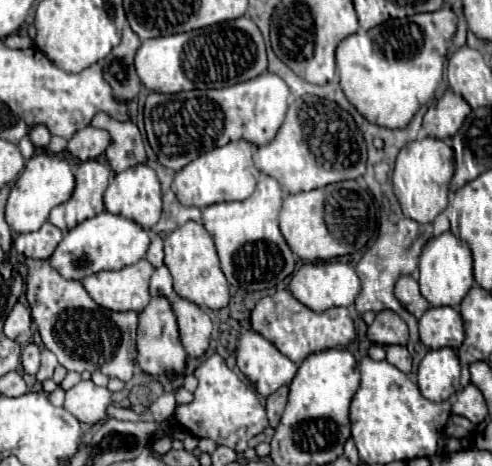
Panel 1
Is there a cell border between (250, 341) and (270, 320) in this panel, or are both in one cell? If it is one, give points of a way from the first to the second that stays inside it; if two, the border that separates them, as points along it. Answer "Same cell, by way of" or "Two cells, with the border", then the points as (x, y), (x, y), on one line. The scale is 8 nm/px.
Two cells, with the border (250, 329), (253, 329), (257, 334), (261, 334), (281, 354), (284, 354), (289, 360), (298, 365)

